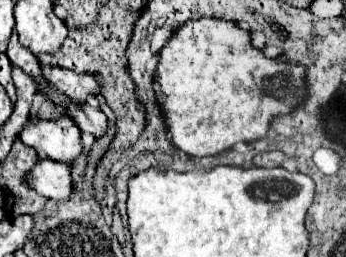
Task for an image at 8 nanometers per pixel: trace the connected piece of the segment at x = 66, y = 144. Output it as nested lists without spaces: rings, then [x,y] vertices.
[[[30,115],[28,125],[20,131],[20,139],[34,147],[40,159],[48,157],[66,165],[72,165],[72,161],[84,153],[80,129],[72,119],[40,121]]]

